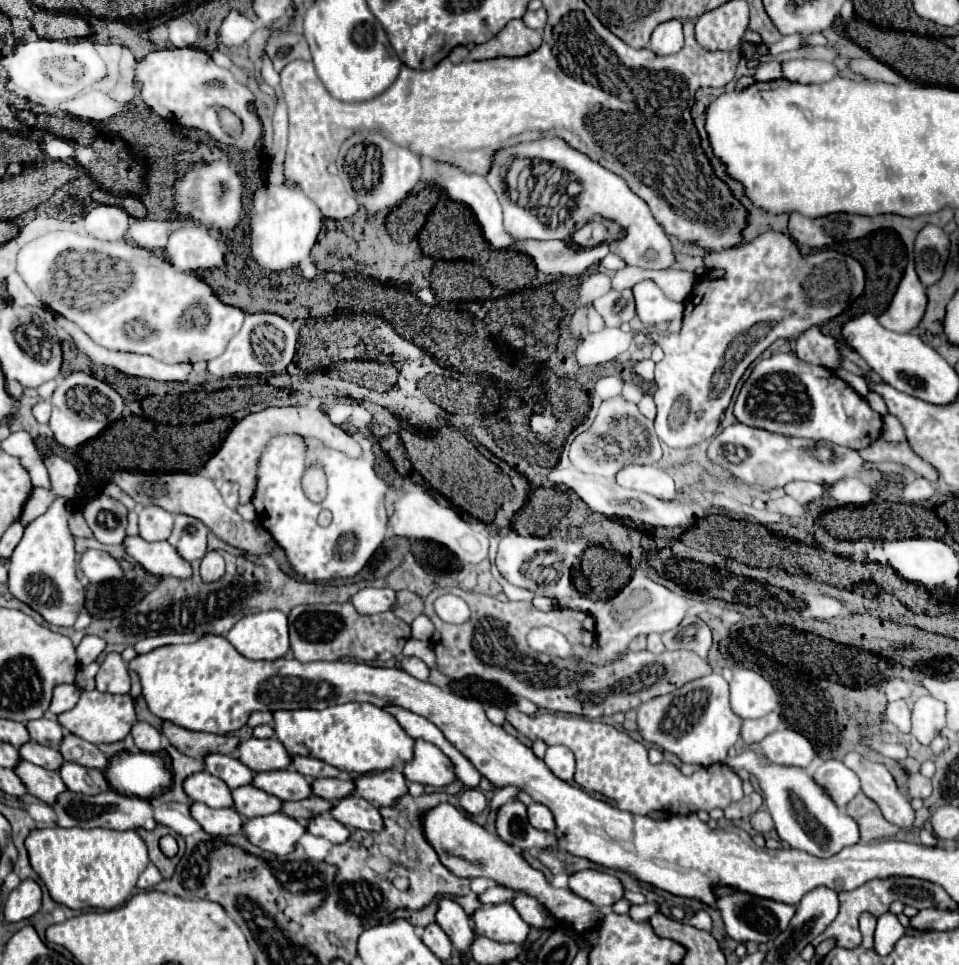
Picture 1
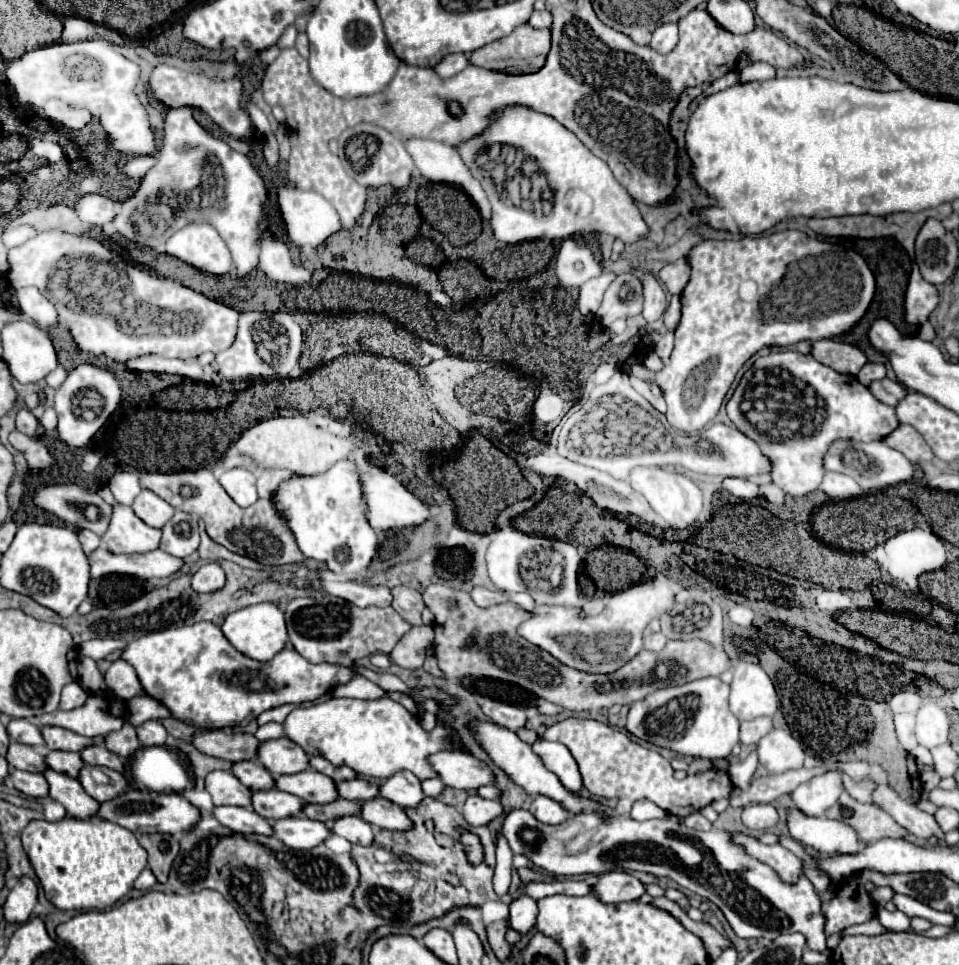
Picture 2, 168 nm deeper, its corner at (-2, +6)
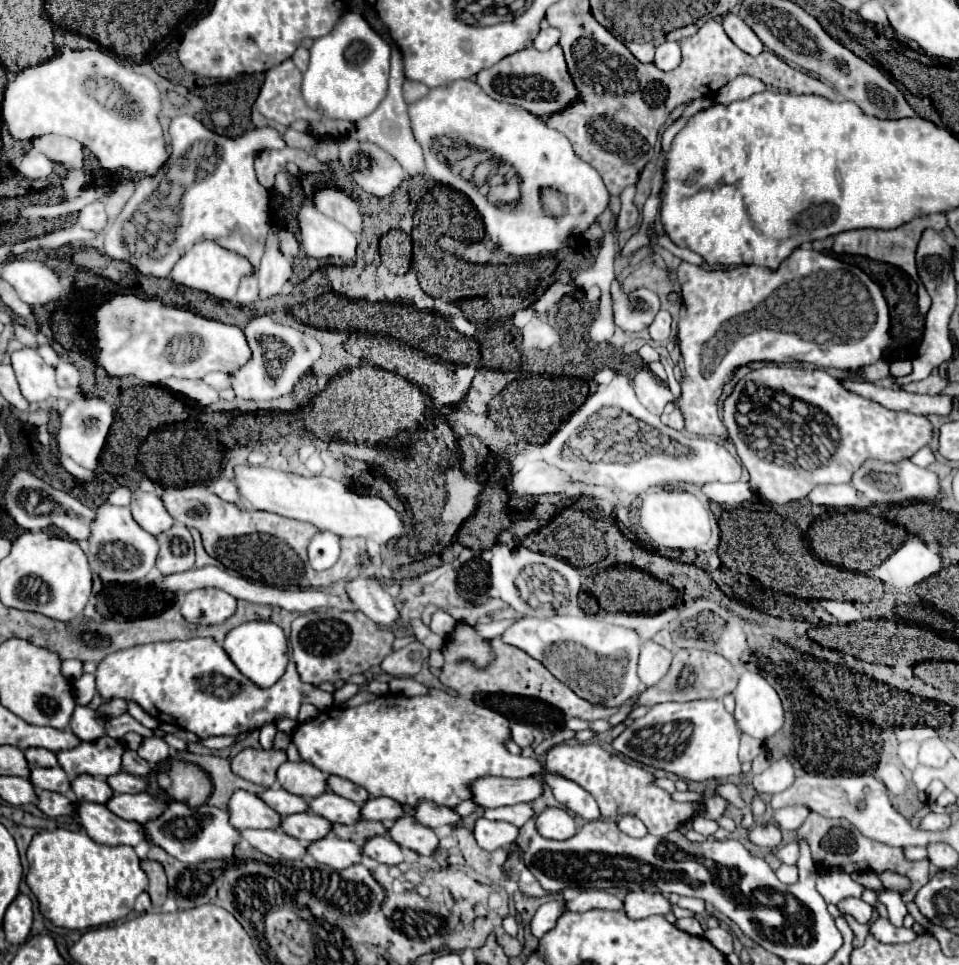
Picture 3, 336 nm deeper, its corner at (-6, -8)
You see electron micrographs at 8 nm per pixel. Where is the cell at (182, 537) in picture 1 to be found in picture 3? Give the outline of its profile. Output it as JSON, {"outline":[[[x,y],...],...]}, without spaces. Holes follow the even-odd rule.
{"outline":[[[175,523],[169,531],[157,535],[159,555],[157,555],[157,573],[171,575],[193,569],[195,551],[189,529],[183,523]]]}

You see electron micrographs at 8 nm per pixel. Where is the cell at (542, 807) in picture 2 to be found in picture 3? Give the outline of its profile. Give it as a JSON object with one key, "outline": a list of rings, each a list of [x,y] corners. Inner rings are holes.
{"outline":[[[549,807],[541,815],[537,815],[537,831],[545,839],[563,841],[573,837],[577,827],[575,827],[575,819],[565,809]]]}

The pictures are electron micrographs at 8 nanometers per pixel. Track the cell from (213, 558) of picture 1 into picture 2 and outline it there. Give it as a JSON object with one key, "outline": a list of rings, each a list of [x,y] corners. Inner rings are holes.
{"outline":[[[207,563],[203,567],[199,567],[199,571],[193,575],[191,581],[193,589],[197,589],[199,593],[211,593],[221,589],[221,585],[225,585],[225,573],[221,569],[219,563]]]}

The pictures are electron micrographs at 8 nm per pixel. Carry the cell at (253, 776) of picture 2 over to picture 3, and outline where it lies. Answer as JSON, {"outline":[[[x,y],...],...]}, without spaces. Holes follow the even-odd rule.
{"outline":[[[281,787],[265,789],[259,797],[261,797],[271,809],[275,809],[277,813],[281,813],[283,817],[285,817],[285,815],[305,813],[305,811],[307,811],[307,803],[305,803],[305,799],[301,799],[299,795],[287,793],[287,791],[281,789]]]}

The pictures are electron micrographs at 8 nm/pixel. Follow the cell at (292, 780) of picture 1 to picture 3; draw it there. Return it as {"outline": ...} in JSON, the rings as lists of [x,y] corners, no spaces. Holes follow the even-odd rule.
{"outline":[[[325,791],[325,795],[311,799],[309,811],[329,819],[331,823],[341,823],[341,825],[355,825],[361,819],[361,807],[345,797],[339,797],[333,791]]]}

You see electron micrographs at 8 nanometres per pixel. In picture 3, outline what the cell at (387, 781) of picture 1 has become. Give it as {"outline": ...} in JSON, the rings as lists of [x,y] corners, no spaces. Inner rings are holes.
{"outline":[[[421,801],[421,805],[415,807],[415,811],[417,811],[417,815],[415,815],[417,821],[425,823],[431,829],[439,829],[441,825],[453,825],[453,827],[457,827],[463,821],[463,817],[455,809],[441,807],[437,803],[425,803],[425,801]]]}

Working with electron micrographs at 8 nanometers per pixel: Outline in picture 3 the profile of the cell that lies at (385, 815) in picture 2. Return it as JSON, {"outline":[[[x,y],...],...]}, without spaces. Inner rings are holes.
{"outline":[[[403,815],[389,829],[389,837],[403,849],[417,851],[419,855],[431,855],[439,847],[439,837],[433,829],[421,825],[415,817]]]}

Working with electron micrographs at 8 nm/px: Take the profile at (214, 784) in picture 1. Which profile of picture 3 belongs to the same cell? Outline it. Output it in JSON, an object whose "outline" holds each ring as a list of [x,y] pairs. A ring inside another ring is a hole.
{"outline":[[[235,791],[233,799],[229,799],[231,823],[239,831],[243,829],[279,829],[281,815],[267,807],[257,795],[249,791]]]}

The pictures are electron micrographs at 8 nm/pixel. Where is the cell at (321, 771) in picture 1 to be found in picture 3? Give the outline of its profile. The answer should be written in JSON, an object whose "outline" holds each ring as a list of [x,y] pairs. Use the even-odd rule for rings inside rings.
{"outline":[[[331,775],[331,777],[327,779],[327,785],[329,785],[331,791],[335,791],[337,795],[341,795],[341,797],[345,797],[345,799],[355,801],[357,805],[363,805],[363,803],[369,799],[369,793],[367,793],[363,787],[351,783],[351,781],[343,779],[343,777]]]}

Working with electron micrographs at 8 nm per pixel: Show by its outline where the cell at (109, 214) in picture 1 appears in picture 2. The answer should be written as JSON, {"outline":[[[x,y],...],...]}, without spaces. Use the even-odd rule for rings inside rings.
{"outline":[[[85,195],[77,205],[77,213],[89,225],[107,225],[117,217],[115,203],[101,195]]]}

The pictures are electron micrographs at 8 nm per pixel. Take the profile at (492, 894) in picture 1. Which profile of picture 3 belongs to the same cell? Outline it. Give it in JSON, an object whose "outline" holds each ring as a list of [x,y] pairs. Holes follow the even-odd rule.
{"outline":[[[591,889],[581,891],[573,899],[567,901],[569,911],[589,911],[589,909],[623,909],[623,899],[617,895],[611,895],[607,891]]]}

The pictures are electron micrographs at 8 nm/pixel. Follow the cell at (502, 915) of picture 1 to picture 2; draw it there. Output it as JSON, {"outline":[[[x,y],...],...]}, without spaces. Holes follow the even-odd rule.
{"outline":[[[517,897],[511,901],[509,905],[509,925],[519,931],[521,935],[529,933],[529,929],[535,925],[535,917],[537,917],[537,901],[531,897]]]}

